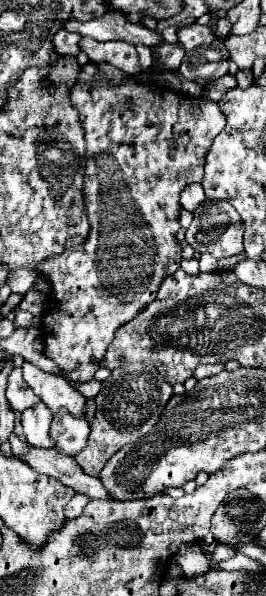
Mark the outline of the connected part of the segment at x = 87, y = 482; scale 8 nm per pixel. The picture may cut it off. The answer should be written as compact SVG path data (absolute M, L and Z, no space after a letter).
M29 449L19 457L37 473L51 475L75 489L77 493L87 495L89 499L107 499L107 489L97 477L89 477L81 471L75 459L65 457L65 453L55 453L55 449Z

